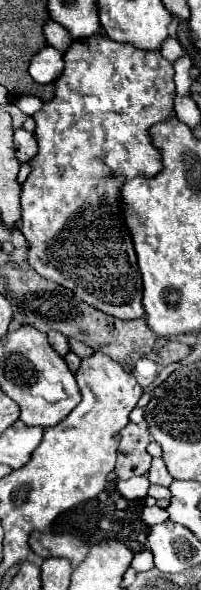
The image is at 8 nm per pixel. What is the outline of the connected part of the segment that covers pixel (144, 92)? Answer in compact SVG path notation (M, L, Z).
M97 33L93 37L87 39L77 39L69 45L69 49L63 53L63 61L65 61L65 69L59 75L59 79L55 81L55 95L51 99L51 103L43 103L41 111L37 111L33 115L35 119L35 139L39 145L37 155L29 161L31 173L27 175L23 189L21 189L21 227L19 231L25 235L27 243L29 243L29 265L45 279L55 281L57 285L73 291L79 299L83 299L87 305L101 309L103 313L109 313L113 317L121 317L121 319L137 319L137 317L145 317L145 309L141 307L141 273L137 267L137 257L135 257L135 249L133 249L133 239L129 235L129 231L125 229L125 221L119 215L121 213L121 185L127 179L133 177L155 177L163 165L161 165L161 151L153 145L153 139L149 135L149 129L155 123L161 121L169 121L175 117L175 109L173 109L173 97L175 97L175 83L173 83L173 65L169 61L165 61L161 57L159 51L133 51L133 47L125 47L125 43L113 43L111 39L105 39L105 35Z

